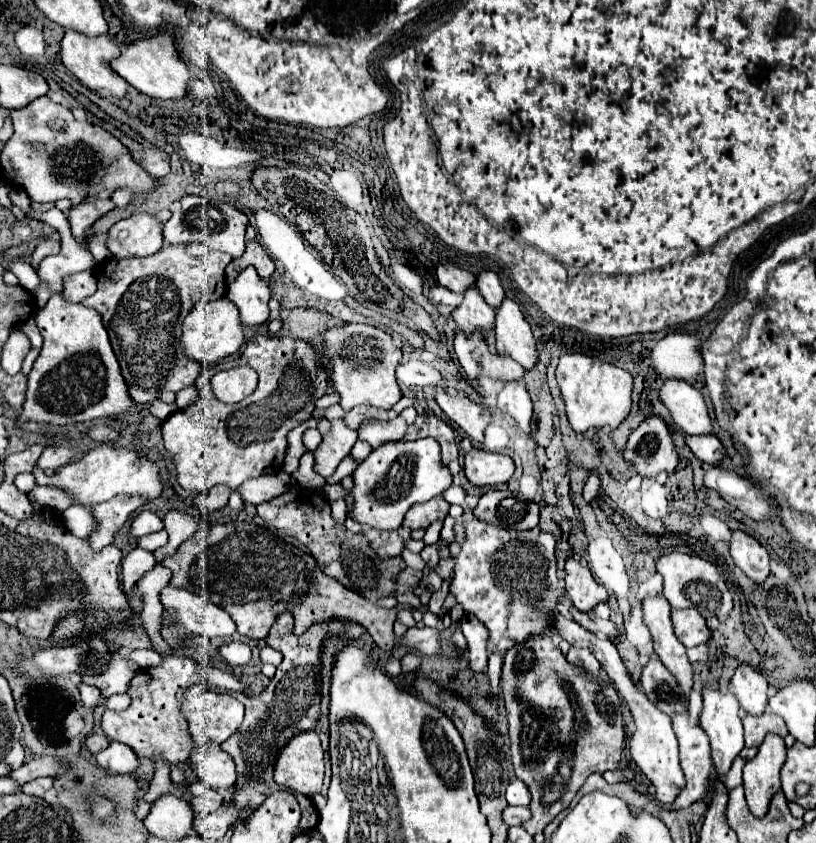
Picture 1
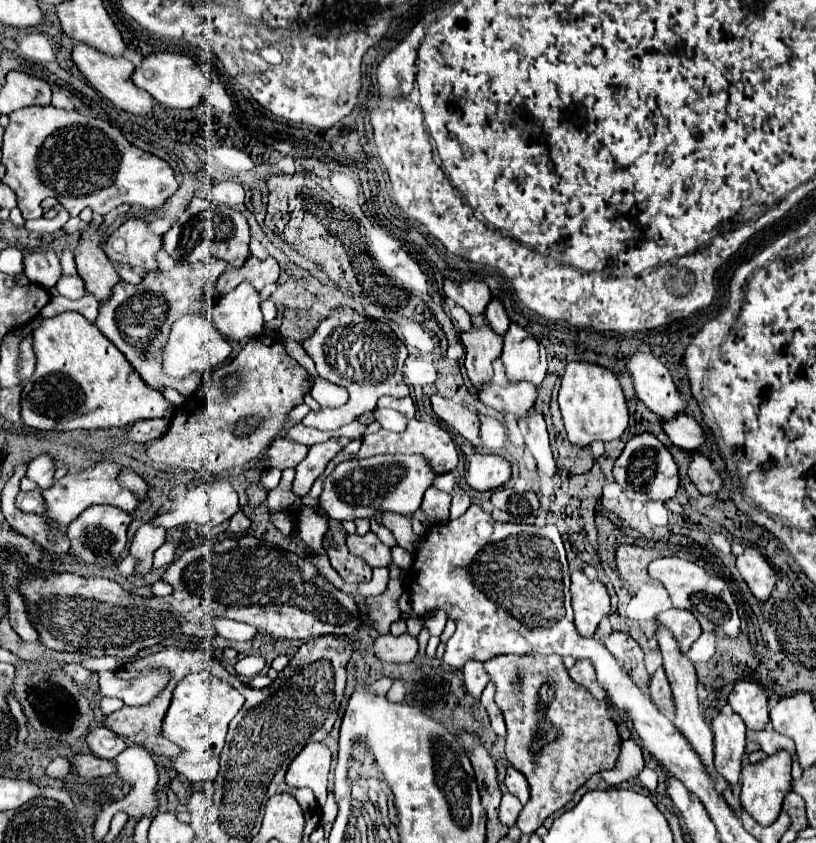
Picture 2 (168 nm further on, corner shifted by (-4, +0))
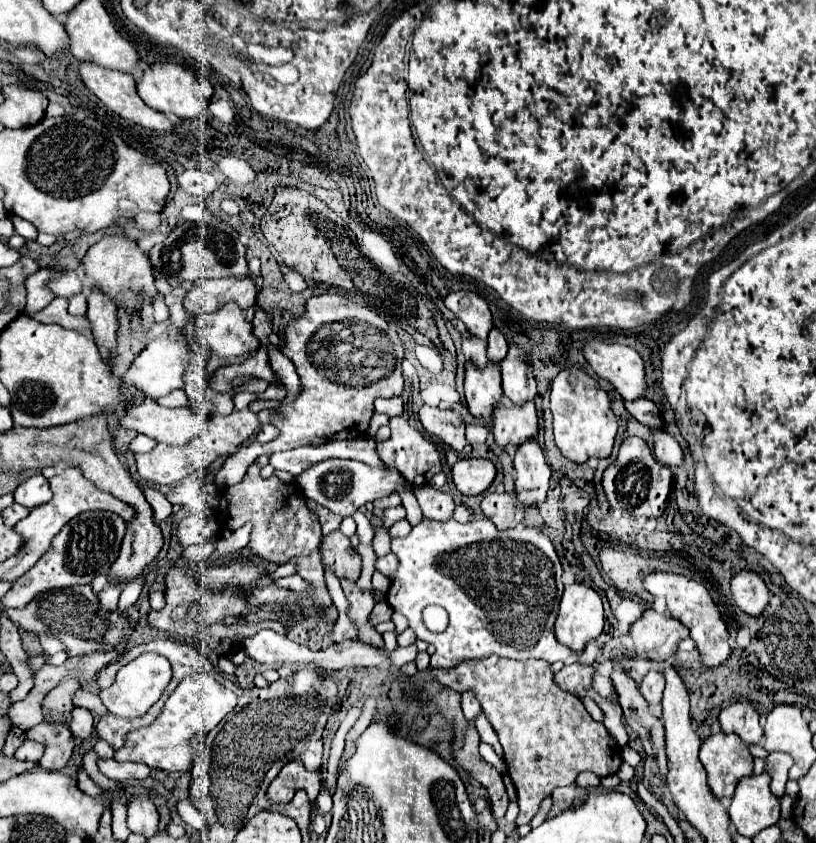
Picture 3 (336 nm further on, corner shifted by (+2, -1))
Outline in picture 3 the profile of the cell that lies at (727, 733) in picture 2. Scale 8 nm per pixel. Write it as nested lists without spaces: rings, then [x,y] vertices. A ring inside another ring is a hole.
[[[714,733],[702,749],[700,761],[708,773],[708,787],[716,799],[732,797],[734,787],[742,777],[752,775],[752,755],[740,737]]]

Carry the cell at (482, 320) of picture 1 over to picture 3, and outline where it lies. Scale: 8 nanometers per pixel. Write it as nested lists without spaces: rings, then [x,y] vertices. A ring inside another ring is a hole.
[[[488,363],[486,369],[478,369],[474,365],[466,365],[466,381],[464,381],[464,393],[468,401],[468,411],[486,421],[492,423],[492,411],[500,405],[502,399],[502,379],[500,379],[500,367],[494,363]]]

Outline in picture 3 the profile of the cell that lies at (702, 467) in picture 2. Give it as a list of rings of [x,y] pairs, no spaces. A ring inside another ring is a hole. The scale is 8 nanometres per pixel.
[[[652,429],[654,439],[654,457],[664,465],[680,465],[682,463],[682,449],[676,443],[672,435],[668,435],[664,429]]]

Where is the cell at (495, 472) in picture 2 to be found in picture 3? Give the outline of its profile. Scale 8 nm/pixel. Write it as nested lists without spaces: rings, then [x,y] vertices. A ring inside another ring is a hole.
[[[458,459],[452,467],[452,483],[462,495],[484,493],[496,477],[496,467],[488,459]]]

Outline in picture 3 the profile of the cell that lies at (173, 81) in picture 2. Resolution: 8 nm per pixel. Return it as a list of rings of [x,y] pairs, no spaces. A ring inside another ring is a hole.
[[[156,63],[138,83],[138,95],[146,101],[148,107],[158,109],[160,113],[174,113],[180,119],[196,119],[208,111],[208,105],[214,95],[214,88],[206,78],[198,81],[192,71],[176,63]]]

